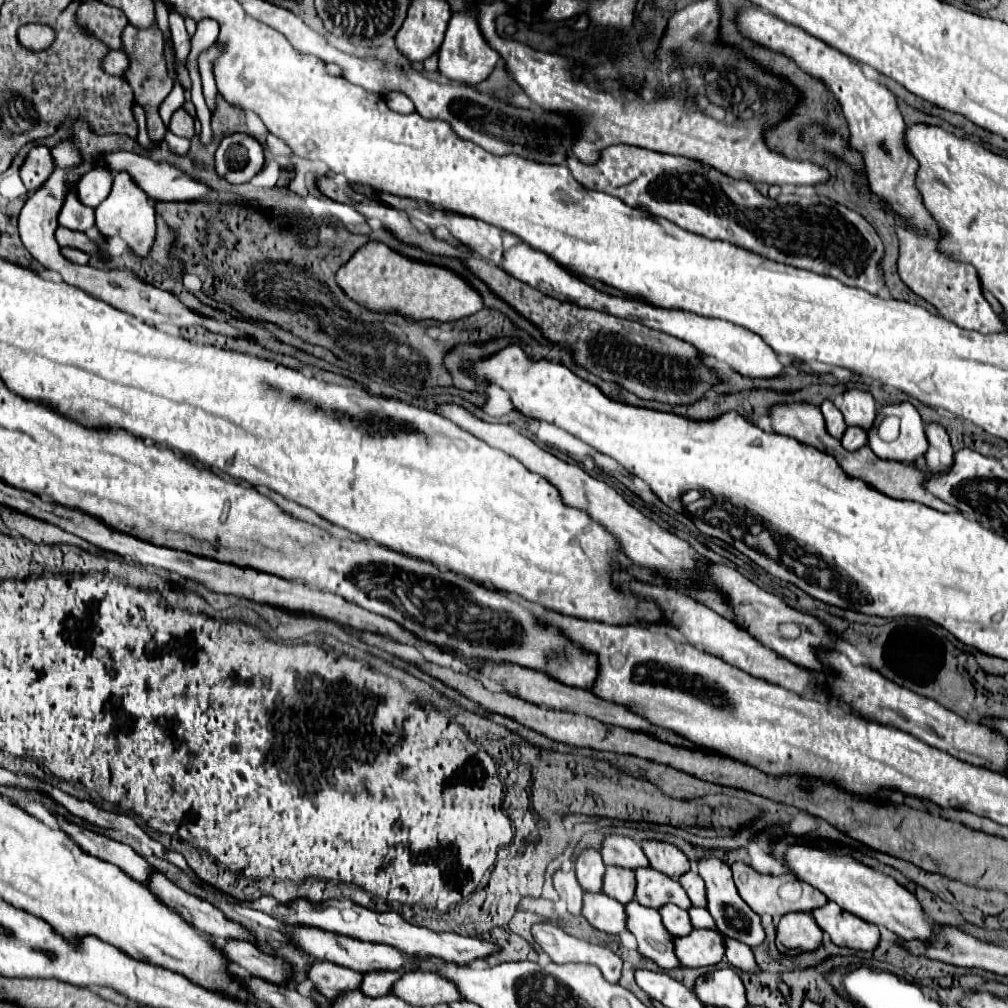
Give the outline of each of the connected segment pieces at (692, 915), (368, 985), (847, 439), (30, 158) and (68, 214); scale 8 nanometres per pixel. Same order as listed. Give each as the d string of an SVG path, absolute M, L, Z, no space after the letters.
M691 906L687 910L687 914L689 914L689 920L691 920L693 928L715 928L715 922L711 920L711 914L707 912L707 908Z
M365 972L363 988L359 988L365 996L385 996L391 992L393 982L401 978L399 972Z
M847 428L841 438L841 444L847 450L857 450L859 446L867 444L867 432L863 432L863 428Z
M33 146L31 152L27 154L19 174L21 174L21 180L27 186L27 190L33 192L43 184L43 180L47 180L47 176L51 176L53 170L55 168L53 168L49 148L47 146Z
M75 186L65 196L63 208L59 212L59 224L65 226L65 228L69 228L69 230L81 230L81 232L85 232L89 226L95 224L95 210L87 208L79 200Z

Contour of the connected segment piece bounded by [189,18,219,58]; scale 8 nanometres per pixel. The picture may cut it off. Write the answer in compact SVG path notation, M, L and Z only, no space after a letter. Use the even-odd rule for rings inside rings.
M201 18L197 22L197 32L193 34L193 50L191 50L189 56L197 58L199 52L203 48L207 48L207 44L217 40L217 36L219 36L219 24L215 20L211 20L211 18Z

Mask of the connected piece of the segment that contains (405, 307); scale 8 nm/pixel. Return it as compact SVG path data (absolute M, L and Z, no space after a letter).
M369 240L363 248L359 248L353 254L353 258L339 270L337 282L359 304L365 304L367 308L377 310L377 312L399 312L399 314L413 318L413 320L431 318L431 320L439 320L439 322L453 322L453 320L471 316L483 308L481 294L465 278L461 278L457 272L453 272L445 266L427 264L427 262L407 258L379 240Z

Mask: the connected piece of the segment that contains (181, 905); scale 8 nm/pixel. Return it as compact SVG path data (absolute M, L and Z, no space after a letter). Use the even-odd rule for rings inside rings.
M151 872L151 880L147 880L147 886L151 888L151 892L155 892L155 896L159 896L159 900L163 900L163 904L167 904L173 912L179 912L179 916L187 916L187 920L191 920L191 924L195 924L195 928L199 928L201 932L207 932L209 936L219 940L239 938L253 942L251 934L243 926L227 920L223 912L209 902L183 892L161 872Z

